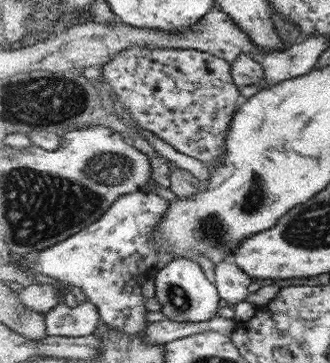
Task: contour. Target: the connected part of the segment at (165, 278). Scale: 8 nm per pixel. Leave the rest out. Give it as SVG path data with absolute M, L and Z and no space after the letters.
M178 258L161 266L155 273L157 296L163 303L163 312L177 322L205 323L217 317L221 308L221 296L217 286L209 280L203 266L196 259Z

